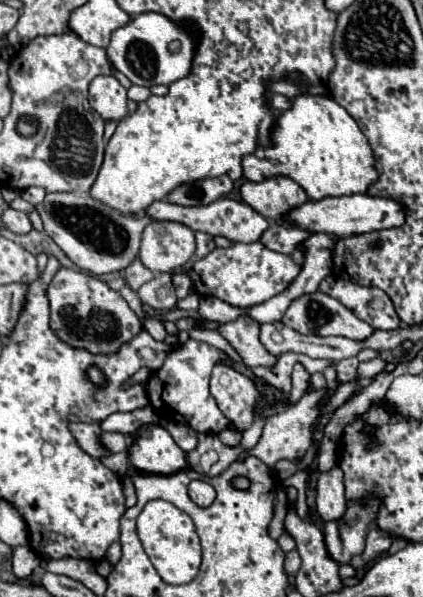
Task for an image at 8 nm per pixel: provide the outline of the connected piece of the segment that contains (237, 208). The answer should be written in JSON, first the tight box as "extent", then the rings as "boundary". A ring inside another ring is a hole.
{"extent":[145,198,267,244],"boundary":[[[219,198],[219,200],[215,200],[207,206],[177,206],[177,204],[171,204],[167,200],[157,200],[145,210],[145,214],[153,220],[179,222],[179,224],[191,228],[193,232],[205,232],[209,236],[223,236],[233,244],[237,244],[237,242],[243,242],[243,244],[257,242],[259,236],[263,234],[263,230],[267,228],[267,220],[259,212],[255,212],[245,202],[231,200],[231,198]]]}

